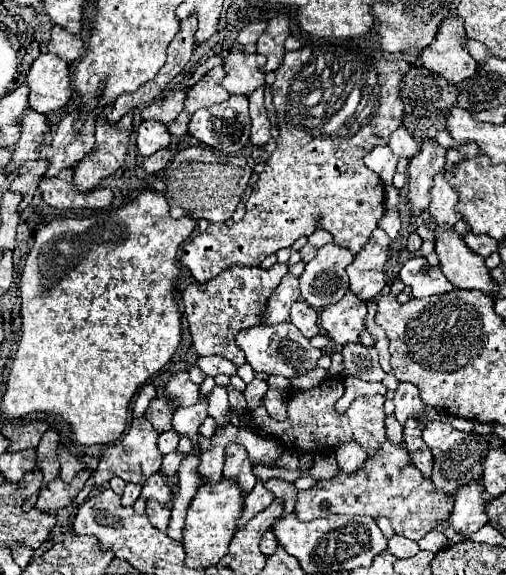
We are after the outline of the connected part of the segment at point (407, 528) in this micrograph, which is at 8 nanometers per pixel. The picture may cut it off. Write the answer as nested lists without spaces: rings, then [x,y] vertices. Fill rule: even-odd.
[[[384,443],[374,457],[368,457],[364,467],[348,477],[338,473],[330,481],[320,481],[312,489],[298,491],[294,515],[300,521],[312,521],[330,513],[338,515],[368,515],[372,519],[390,517],[394,533],[408,539],[422,539],[428,531],[436,527],[438,521],[444,521],[452,511],[452,497],[434,489],[430,479],[424,479],[420,471],[410,463],[408,451],[404,445]]]

